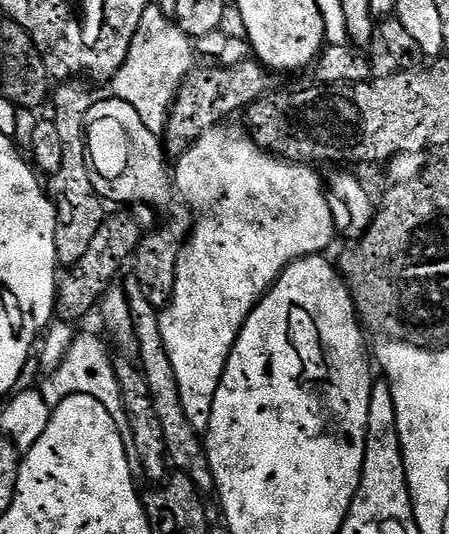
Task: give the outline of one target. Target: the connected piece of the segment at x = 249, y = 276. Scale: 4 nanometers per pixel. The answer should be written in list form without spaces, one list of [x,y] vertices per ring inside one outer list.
[[[230,123],[213,125],[200,139],[177,158],[178,166],[172,169],[172,185],[175,190],[182,192],[182,197],[194,208],[194,217],[198,222],[194,225],[194,234],[183,244],[182,253],[179,255],[176,267],[175,291],[169,305],[161,310],[158,322],[160,323],[160,335],[164,335],[164,347],[168,347],[168,359],[172,359],[172,371],[176,371],[176,383],[180,383],[180,403],[184,403],[184,415],[188,415],[188,423],[199,431],[205,431],[210,425],[210,412],[216,395],[216,387],[220,387],[220,379],[224,375],[224,367],[230,358],[232,347],[248,319],[248,315],[254,310],[254,306],[266,296],[273,285],[278,281],[278,276],[294,261],[301,257],[313,257],[325,254],[326,248],[334,241],[334,213],[331,198],[324,188],[324,181],[317,177],[315,171],[308,165],[295,165],[289,161],[283,161],[266,152],[248,136],[247,130],[233,129]]]

